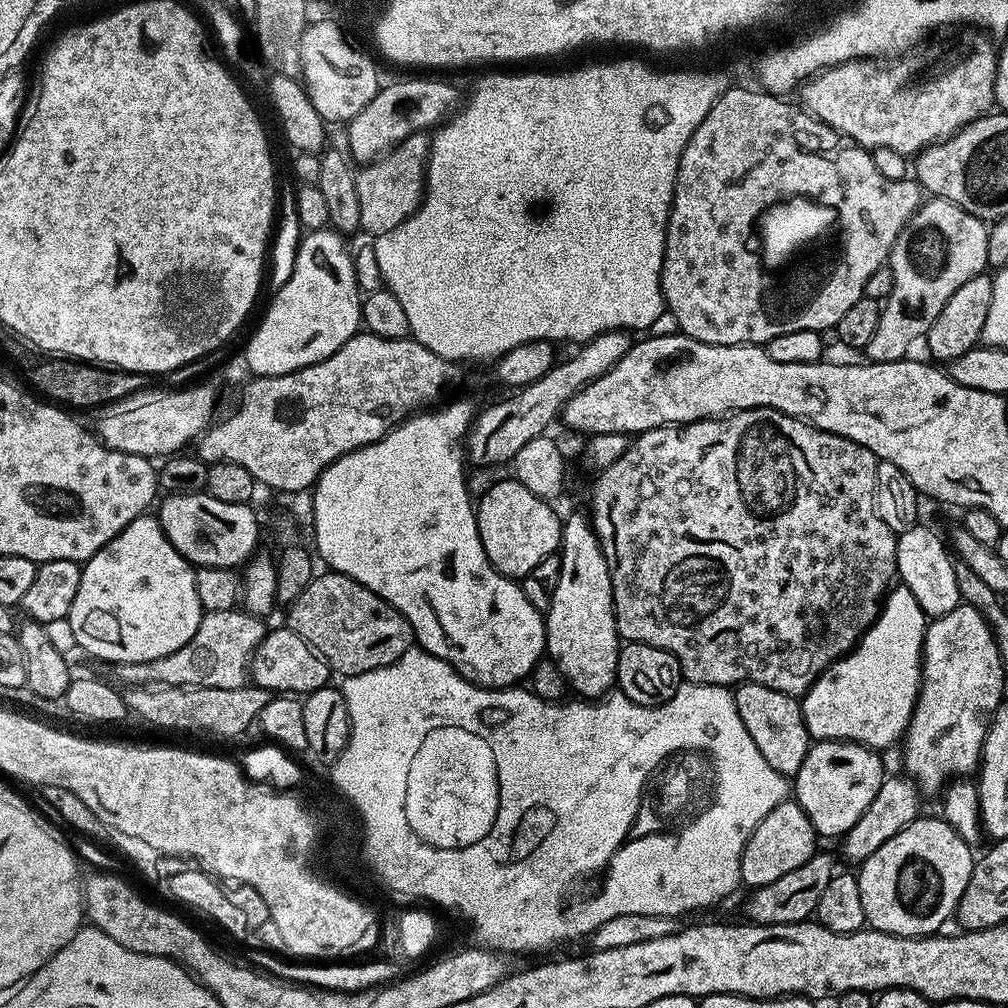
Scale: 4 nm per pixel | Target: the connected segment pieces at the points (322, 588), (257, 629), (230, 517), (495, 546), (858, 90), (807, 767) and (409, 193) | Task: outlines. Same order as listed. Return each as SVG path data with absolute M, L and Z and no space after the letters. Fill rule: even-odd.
M331 570L325 573L325 576L313 575L310 586L306 586L302 595L287 609L286 626L314 649L333 673L341 672L341 677L344 678L366 674L370 670L390 666L398 658L402 658L408 648L413 647L414 637L410 622L397 608L387 604L382 597L374 594L365 584L359 584L357 580Z
M239 607L231 608L230 610L218 610L217 612L204 612L200 617L200 625L194 634L194 638L190 638L190 642L186 642L186 646L182 646L182 650L174 650L174 654L166 654L166 658L158 658L154 662L130 662L129 664L115 665L114 672L121 680L119 683L124 686L135 686L138 684L159 684L161 686L169 684L175 688L205 688L206 686L214 686L218 690L234 690L241 688L250 680L250 665L252 663L252 651L259 646L266 631L265 621L258 616L252 616L250 613L241 610Z
M207 491L194 494L168 494L159 501L158 519L168 541L187 558L189 564L201 568L239 569L257 551L260 524L252 513L251 503L218 502Z
M515 478L506 482L498 482L498 486L486 490L486 494L479 497L476 509L476 525L478 534L482 538L482 546L486 550L486 558L504 576L513 578L523 578L542 562L542 558L553 555L562 544L562 520L556 517L556 512L552 509L553 505L549 501L538 498L538 494L533 494L531 490L526 490L522 482Z
M960 31L964 32L953 40L913 47L893 64L861 58L825 68L800 85L799 103L861 148L889 148L915 157L923 148L950 138L993 107L997 45L992 45L993 37L983 31Z
M818 740L809 747L794 777L794 799L806 810L817 837L843 837L862 818L886 778L881 753L853 740Z
M416 132L410 138L386 155L367 165L363 165L355 176L358 206L361 207L359 224L361 231L375 238L394 230L408 216L419 208L423 200L424 185L427 183L427 164L429 150L432 146L428 132Z

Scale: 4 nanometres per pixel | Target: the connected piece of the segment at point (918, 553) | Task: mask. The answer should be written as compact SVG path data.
M910 527L896 537L896 575L899 583L918 598L918 606L922 606L925 616L945 616L962 603L954 556L949 545L940 541L938 533L920 527Z

